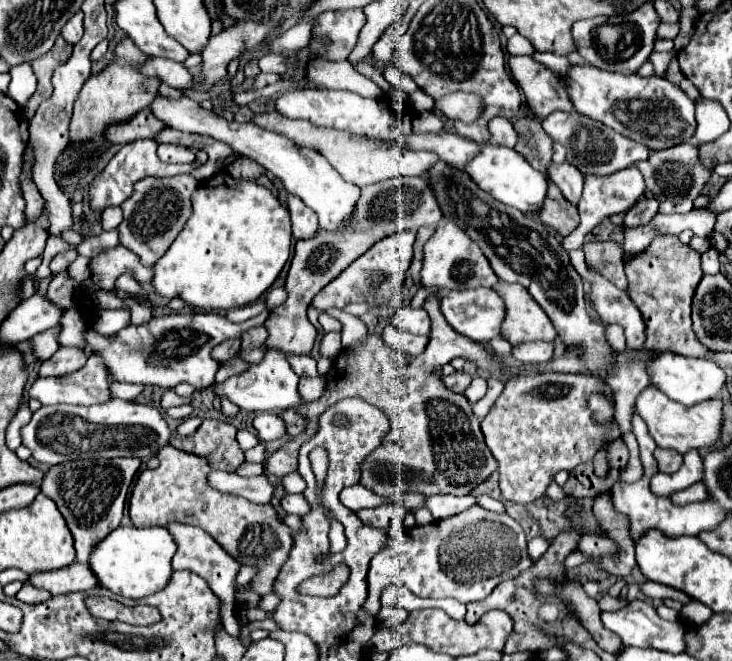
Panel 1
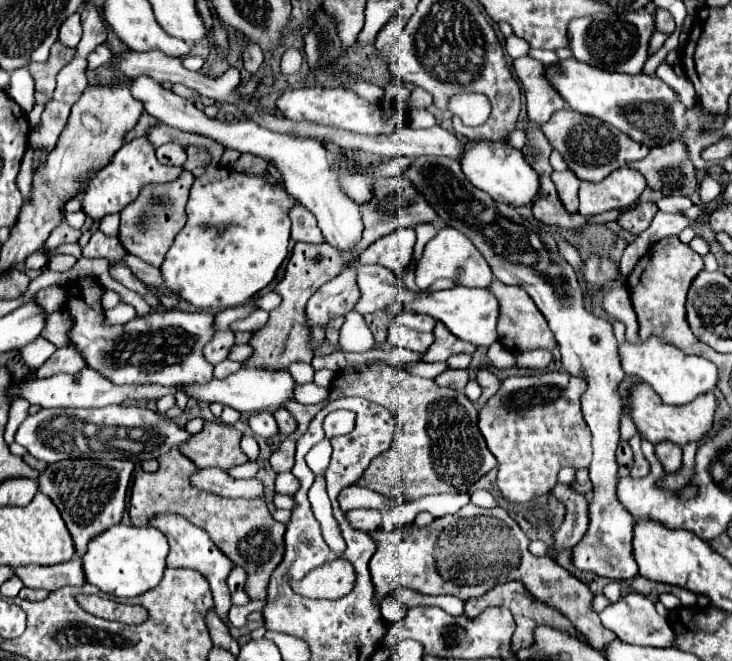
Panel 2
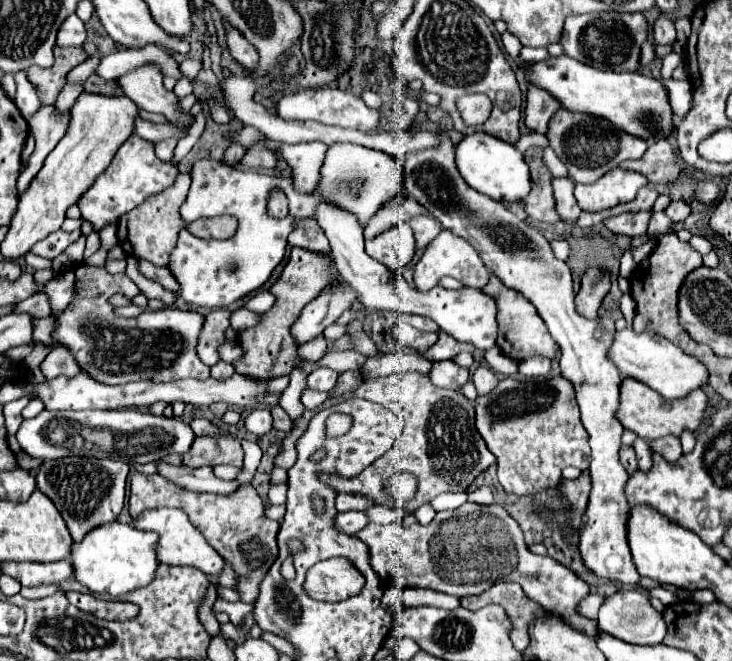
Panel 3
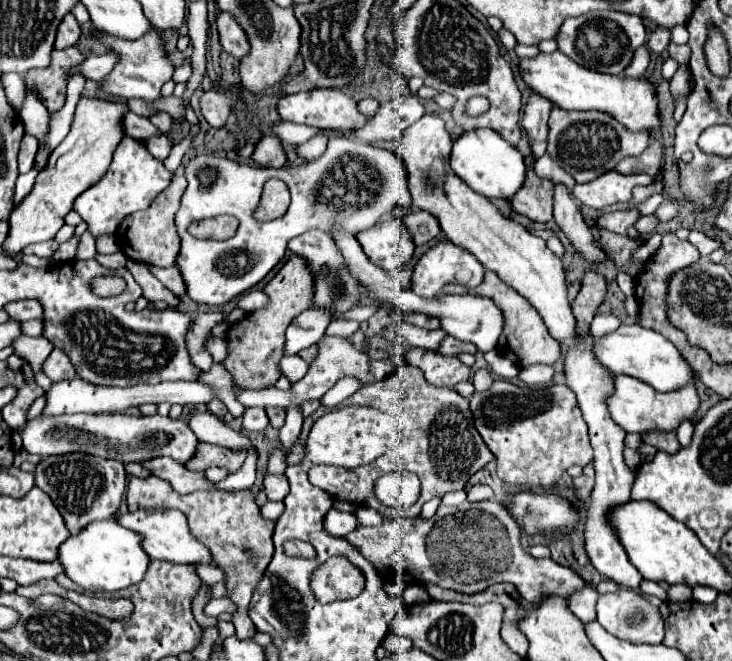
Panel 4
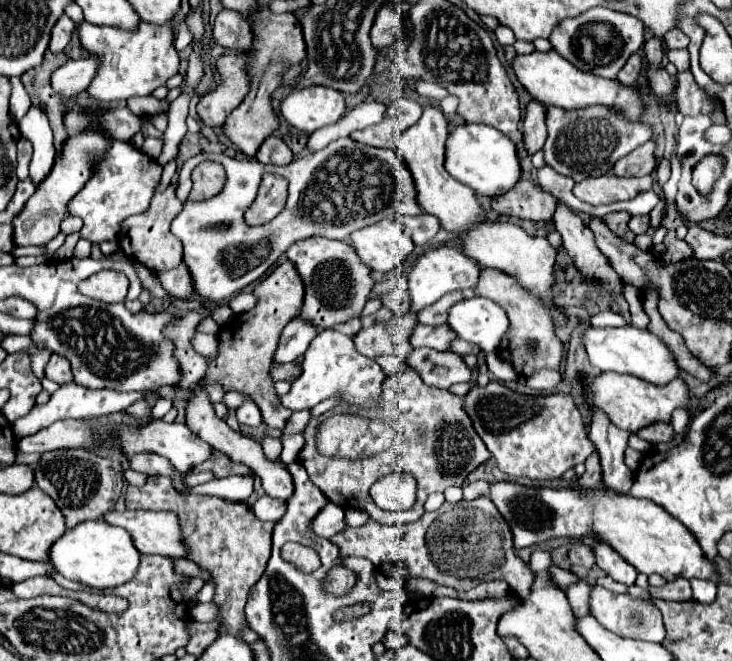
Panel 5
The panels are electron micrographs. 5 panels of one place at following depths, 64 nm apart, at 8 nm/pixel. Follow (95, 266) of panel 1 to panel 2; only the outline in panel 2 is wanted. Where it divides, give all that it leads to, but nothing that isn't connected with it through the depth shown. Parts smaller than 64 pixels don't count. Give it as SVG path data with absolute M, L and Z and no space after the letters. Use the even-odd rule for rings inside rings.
M126 254L124 262L130 266L130 270L134 272L134 276L136 276L138 280L142 280L144 284L152 284L152 286L162 288L162 274L158 272L156 266L150 266L150 264L146 264L142 258L132 256L132 254Z

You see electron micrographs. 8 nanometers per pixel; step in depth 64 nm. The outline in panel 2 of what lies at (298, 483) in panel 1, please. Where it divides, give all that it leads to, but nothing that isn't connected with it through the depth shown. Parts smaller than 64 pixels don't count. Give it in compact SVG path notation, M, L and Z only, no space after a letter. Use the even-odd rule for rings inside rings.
M280 472L278 476L276 476L276 482L274 482L274 486L276 486L276 492L282 492L282 494L292 494L292 492L296 492L298 488L298 484L296 484L296 478L290 474L290 472Z

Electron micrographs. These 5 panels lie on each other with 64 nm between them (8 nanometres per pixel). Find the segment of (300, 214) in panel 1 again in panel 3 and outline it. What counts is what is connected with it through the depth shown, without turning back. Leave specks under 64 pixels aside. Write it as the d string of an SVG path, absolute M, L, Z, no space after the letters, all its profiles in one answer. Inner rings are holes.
M314 220L298 222L296 230L288 236L288 244L292 248L302 248L302 250L308 250L308 252L314 252L314 254L332 256L326 234L322 232L322 228L318 228L318 224Z

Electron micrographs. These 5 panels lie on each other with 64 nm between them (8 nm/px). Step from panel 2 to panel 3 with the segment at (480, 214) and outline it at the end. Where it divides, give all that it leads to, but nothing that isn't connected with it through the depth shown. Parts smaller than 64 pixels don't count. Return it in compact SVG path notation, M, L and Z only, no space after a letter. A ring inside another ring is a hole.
M426 120L422 124L414 124L412 132L436 132L440 138L438 148L410 152L402 164L404 186L408 194L418 200L440 224L442 228L456 232L468 240L470 246L482 256L482 262L494 272L508 288L514 288L526 296L538 310L540 318L546 322L548 332L552 334L554 342L560 346L560 368L562 376L574 384L576 400L582 412L582 424L590 434L590 448L592 448L592 492L590 502L586 508L586 526L580 534L580 554L584 558L586 568L590 568L596 576L620 582L620 584L638 584L640 574L632 562L630 548L626 542L626 520L630 506L626 504L624 486L630 474L622 468L620 462L620 448L622 448L622 424L614 418L618 408L618 394L620 394L620 372L616 366L606 358L606 350L612 344L614 334L604 334L602 338L594 336L598 320L586 320L578 316L574 308L574 290L572 290L572 274L566 262L558 260L548 244L548 240L504 208L500 202L476 192L470 188L456 164L454 164L454 144L450 142L448 134L440 130L438 122ZM422 168L422 178L416 174Z

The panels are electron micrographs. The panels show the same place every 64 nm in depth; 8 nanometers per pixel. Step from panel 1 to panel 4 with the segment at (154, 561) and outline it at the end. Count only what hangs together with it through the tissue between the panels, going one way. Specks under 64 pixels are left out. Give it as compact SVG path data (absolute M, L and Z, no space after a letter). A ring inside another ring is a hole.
M116 520L90 522L86 528L82 528L82 532L72 534L60 544L58 562L62 564L64 574L84 590L116 592L140 582L146 572L150 558L142 550L140 540L142 538L136 532L120 526Z

